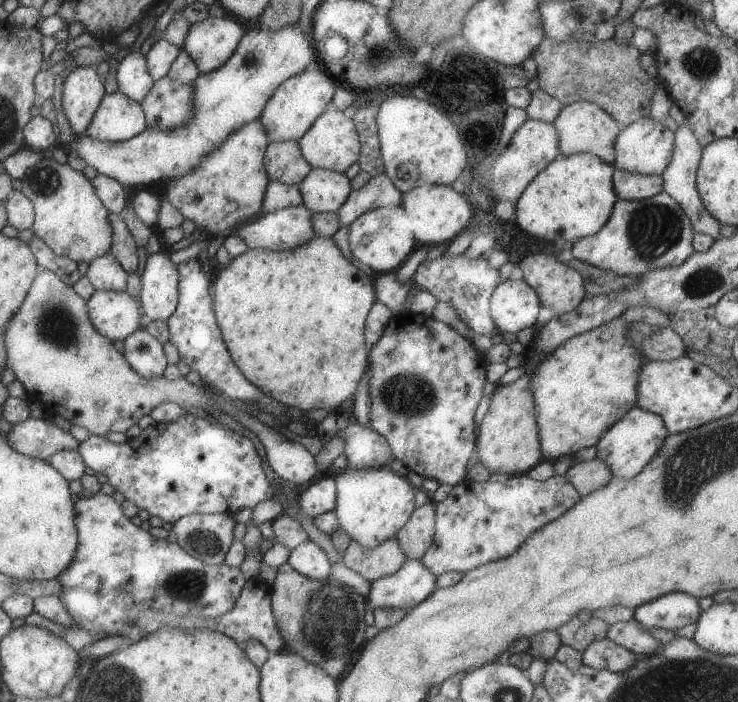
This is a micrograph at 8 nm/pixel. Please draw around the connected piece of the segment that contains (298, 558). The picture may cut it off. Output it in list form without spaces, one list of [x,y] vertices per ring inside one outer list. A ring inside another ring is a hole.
[[[306,541],[291,550],[288,563],[300,574],[321,581],[330,579],[331,560],[329,556],[314,541]]]

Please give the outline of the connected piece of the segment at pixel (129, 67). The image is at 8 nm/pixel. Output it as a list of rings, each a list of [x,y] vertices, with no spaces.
[[[129,50],[121,61],[116,72],[119,92],[141,104],[155,82],[148,73],[147,59],[140,52]]]

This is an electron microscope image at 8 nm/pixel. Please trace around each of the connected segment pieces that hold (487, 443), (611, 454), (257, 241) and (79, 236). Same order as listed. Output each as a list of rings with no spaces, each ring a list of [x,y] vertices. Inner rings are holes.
[[[524,373],[519,378],[504,380],[497,384],[496,390],[491,395],[489,410],[477,431],[477,455],[479,456],[479,462],[482,463],[491,474],[502,473],[519,475],[528,473],[539,464],[538,462],[540,462],[540,460],[544,460],[541,451],[539,428],[535,415],[535,404],[529,382],[530,376]]]
[[[636,406],[605,431],[596,446],[597,457],[608,465],[614,479],[631,479],[640,474],[656,456],[668,435],[668,429],[660,415]]]
[[[304,204],[283,208],[273,213],[262,213],[239,226],[236,234],[244,240],[249,249],[264,249],[279,253],[293,251],[295,248],[310,242],[316,236],[312,215],[311,210],[308,210]]]
[[[42,159],[30,166],[21,179],[21,192],[35,208],[33,234],[60,257],[74,262],[90,262],[111,252],[113,228],[108,220],[108,209],[96,194],[92,182],[70,164],[59,164],[54,159]]]

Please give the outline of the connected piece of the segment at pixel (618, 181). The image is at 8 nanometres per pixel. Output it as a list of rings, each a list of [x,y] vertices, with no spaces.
[[[616,168],[613,183],[619,199],[644,200],[660,194],[664,188],[662,175],[643,175]]]

